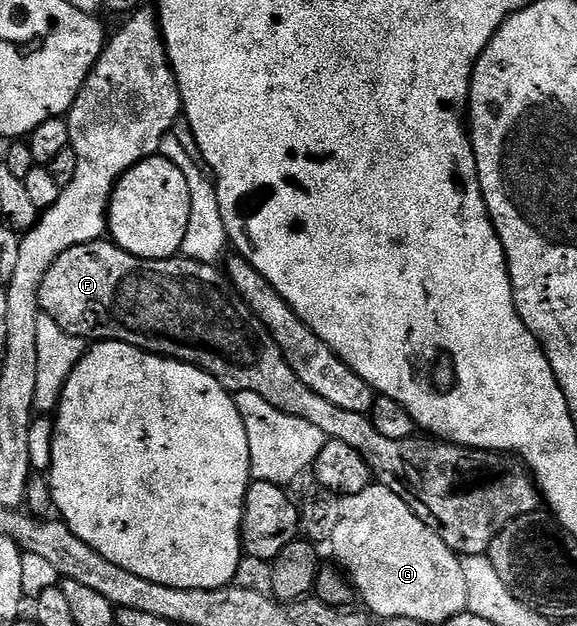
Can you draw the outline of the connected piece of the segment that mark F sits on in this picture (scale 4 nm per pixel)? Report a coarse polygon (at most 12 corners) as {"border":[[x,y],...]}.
{"border":[[102,238],[42,313],[182,360],[363,454],[460,557],[538,511],[516,455],[387,438],[299,382],[220,267]]}

